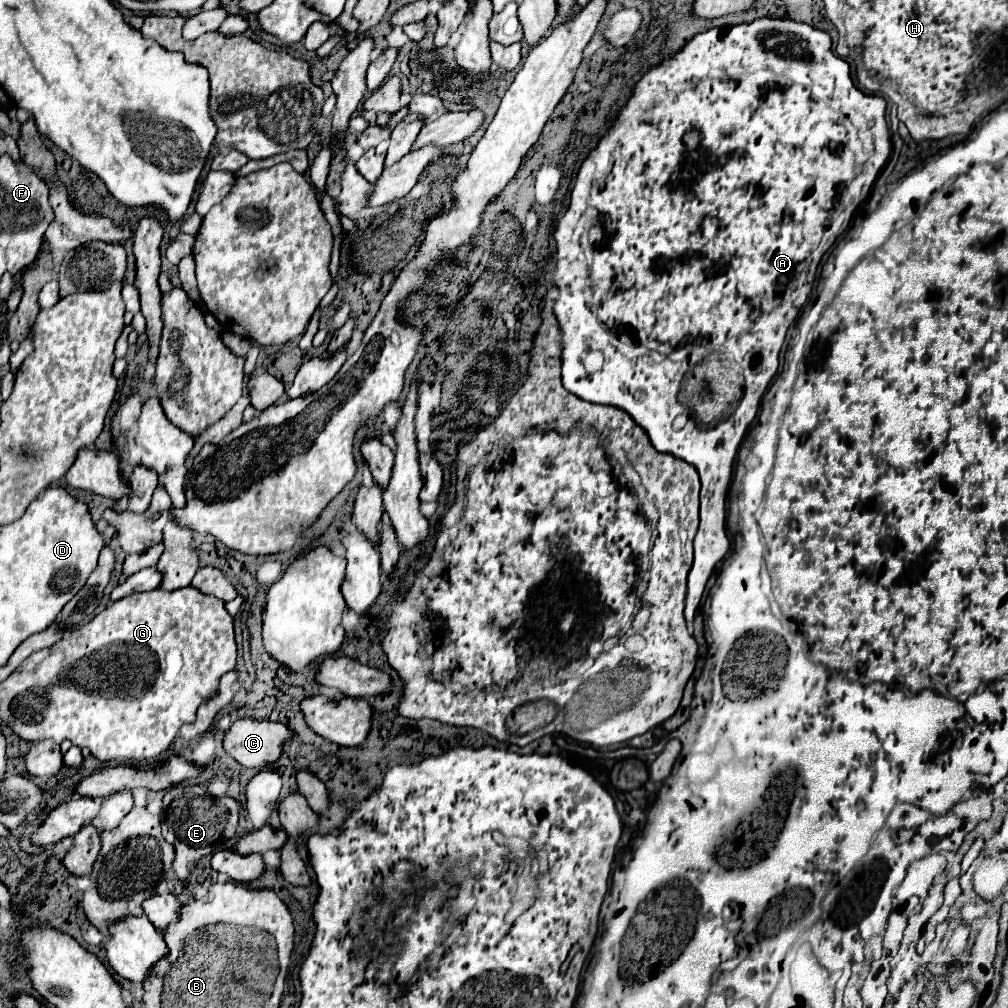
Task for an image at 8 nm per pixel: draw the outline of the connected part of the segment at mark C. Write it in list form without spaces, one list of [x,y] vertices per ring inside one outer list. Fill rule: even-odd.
[[[245,718],[235,722],[225,734],[229,756],[249,768],[267,768],[279,762],[283,746],[295,738],[295,732],[281,722],[259,722]]]

